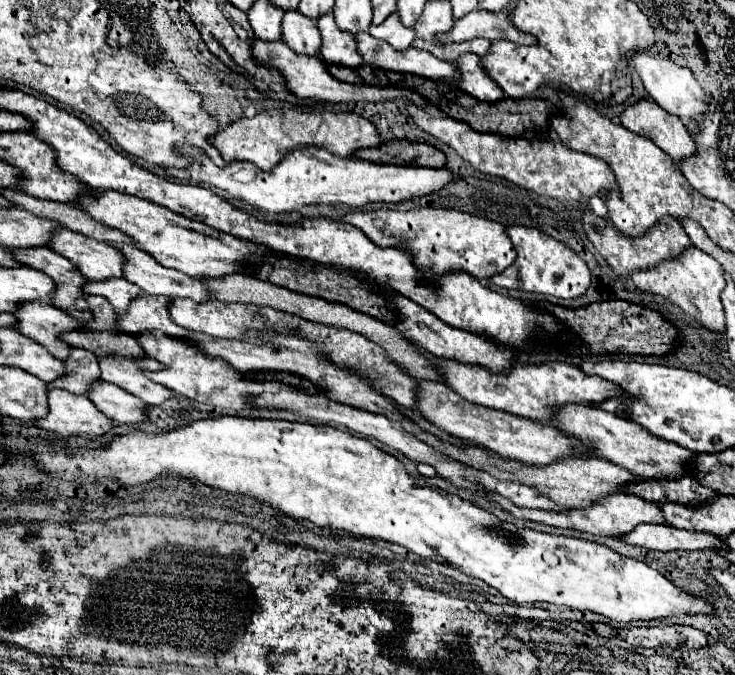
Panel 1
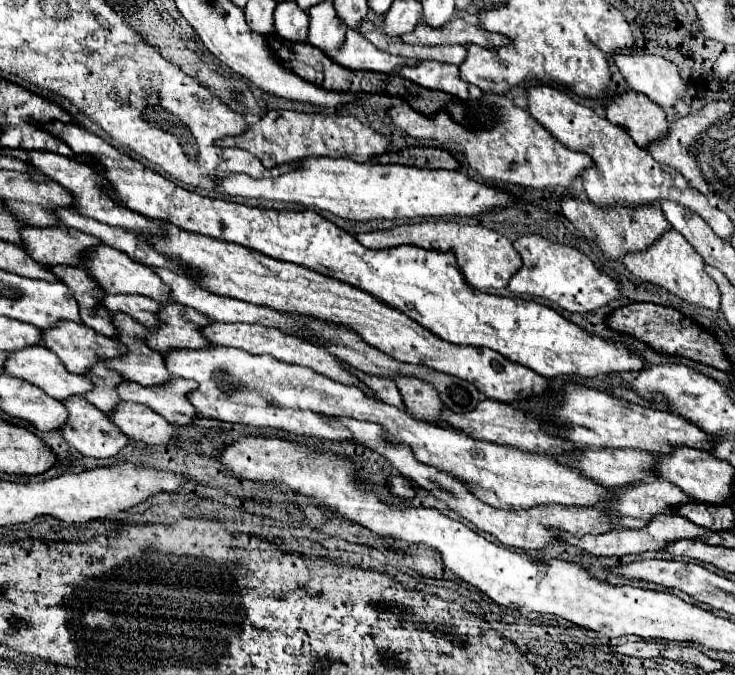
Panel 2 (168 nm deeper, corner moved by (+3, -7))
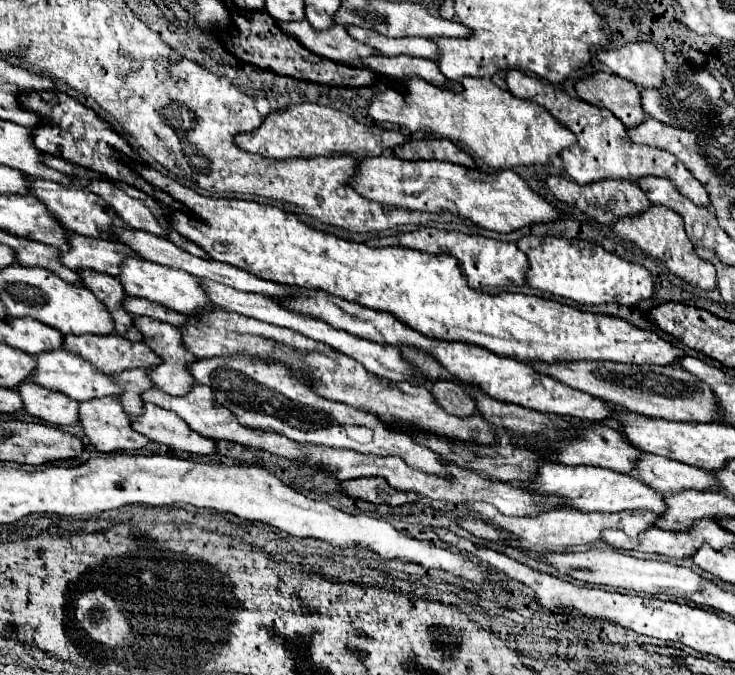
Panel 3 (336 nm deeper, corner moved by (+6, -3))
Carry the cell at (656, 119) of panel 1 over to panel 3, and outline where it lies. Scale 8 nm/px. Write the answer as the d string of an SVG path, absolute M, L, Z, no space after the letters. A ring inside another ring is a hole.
M596 72L576 82L576 94L594 106L610 110L626 128L638 126L646 118L640 106L640 90L626 78Z

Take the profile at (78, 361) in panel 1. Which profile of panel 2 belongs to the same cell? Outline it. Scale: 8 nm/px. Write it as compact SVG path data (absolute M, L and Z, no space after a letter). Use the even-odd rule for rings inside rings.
M97 362L97 364L93 366L93 370L89 370L85 376L91 378L93 390L87 392L87 394L83 394L83 398L87 398L87 400L89 400L93 406L97 406L101 412L105 412L105 414L111 412L111 410L115 408L115 404L121 402L121 398L115 394L115 386L117 386L119 382L123 382L125 378L119 376L117 372L109 370L109 368L107 368L105 364L101 364L101 362Z

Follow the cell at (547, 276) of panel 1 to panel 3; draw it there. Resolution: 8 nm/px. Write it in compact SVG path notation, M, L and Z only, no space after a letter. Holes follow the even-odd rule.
M524 236L516 246L528 256L528 286L556 294L560 298L572 298L578 304L602 304L616 302L632 306L640 300L654 296L654 278L652 274L636 262L618 258L616 254L604 250L602 246L568 240L568 238L536 238Z

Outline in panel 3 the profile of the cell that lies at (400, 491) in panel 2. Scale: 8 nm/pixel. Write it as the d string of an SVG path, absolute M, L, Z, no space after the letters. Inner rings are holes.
M354 478L342 482L342 494L354 500L366 500L372 504L390 504L402 506L416 502L420 496L416 492L394 490L384 478Z

